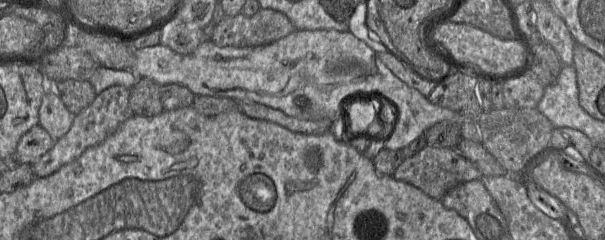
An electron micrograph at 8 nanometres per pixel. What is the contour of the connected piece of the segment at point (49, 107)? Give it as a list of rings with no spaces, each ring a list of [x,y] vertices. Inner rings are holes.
[[[50,84],[39,109],[39,125],[56,141],[70,130],[75,116],[66,108],[53,84]]]

